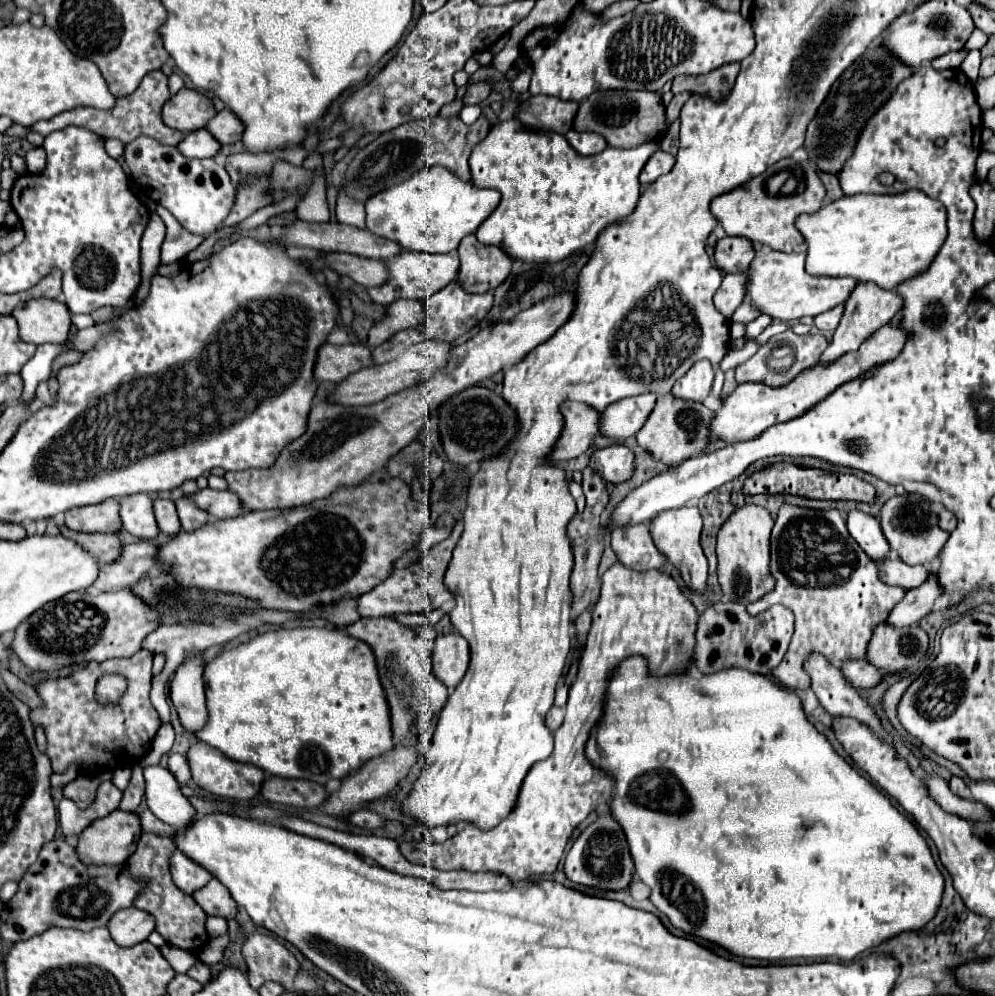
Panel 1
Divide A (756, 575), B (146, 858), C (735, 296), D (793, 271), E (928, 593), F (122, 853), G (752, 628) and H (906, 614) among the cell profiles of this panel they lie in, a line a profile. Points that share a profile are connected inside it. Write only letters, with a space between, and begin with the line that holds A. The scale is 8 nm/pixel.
A
B
C
D
E H
F
G

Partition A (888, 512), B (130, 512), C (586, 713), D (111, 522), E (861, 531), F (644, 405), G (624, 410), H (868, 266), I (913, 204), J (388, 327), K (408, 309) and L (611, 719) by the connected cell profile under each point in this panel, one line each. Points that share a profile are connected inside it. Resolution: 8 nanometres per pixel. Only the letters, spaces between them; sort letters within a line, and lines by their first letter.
A
B
C
D
E
F G
H I
J K
L

